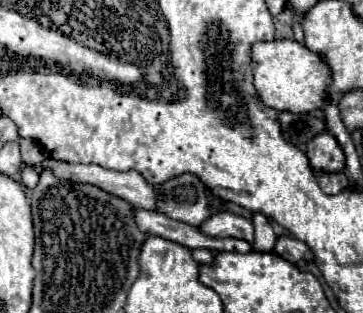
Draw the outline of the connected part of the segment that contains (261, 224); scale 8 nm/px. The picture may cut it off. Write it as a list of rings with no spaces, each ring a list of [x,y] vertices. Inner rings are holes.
[[[255,212],[253,214],[253,226],[255,226],[255,242],[253,242],[253,250],[255,252],[271,252],[275,246],[275,232],[267,220],[265,214]]]

